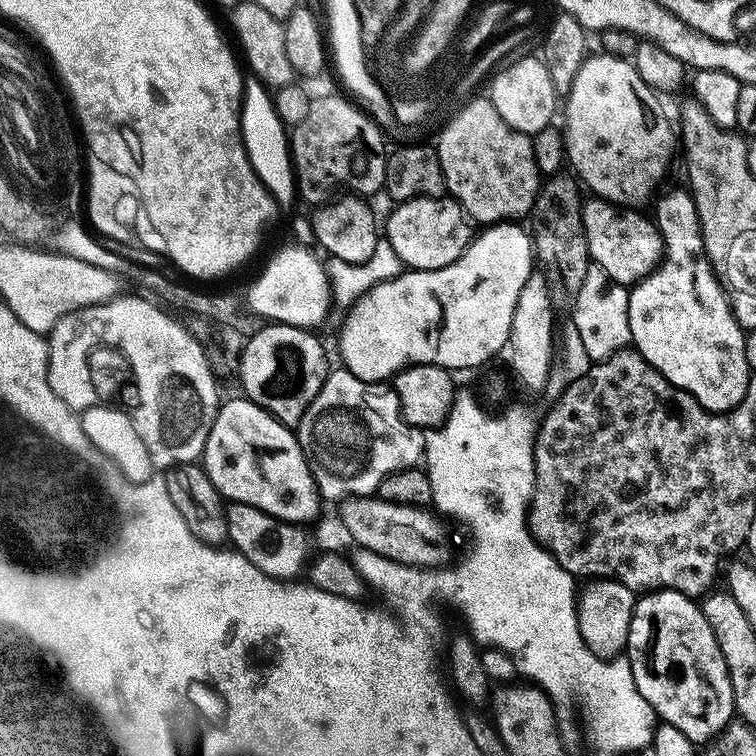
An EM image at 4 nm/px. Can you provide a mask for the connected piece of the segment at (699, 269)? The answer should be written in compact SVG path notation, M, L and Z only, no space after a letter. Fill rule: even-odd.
M688 190L684 192L668 192L660 201L657 199L656 216L654 215L654 223L656 229L660 231L660 237L664 240L664 255L659 264L650 275L644 277L638 283L631 285L628 294L628 317L630 318L630 334L632 335L631 347L642 354L642 358L646 362L650 362L650 366L654 366L654 370L661 372L674 386L678 386L696 399L699 404L708 412L718 412L727 414L733 408L739 406L742 398L748 389L748 377L750 369L746 362L746 350L744 349L745 329L741 328L739 322L734 318L732 307L728 305L728 297L724 295L724 286L716 279L715 272L712 271L705 255L704 255L704 239L700 233L700 219L698 218L698 210L692 201L692 193Z

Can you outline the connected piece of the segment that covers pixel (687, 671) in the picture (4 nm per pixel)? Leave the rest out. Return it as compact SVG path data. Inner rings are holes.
M672 588L652 590L641 595L632 609L626 655L638 686L638 694L650 702L663 723L682 730L682 734L686 734L693 744L707 744L733 720L736 703L726 658L722 658L722 650L718 650L718 638L714 638L712 623L706 619L703 607L693 597L675 592Z

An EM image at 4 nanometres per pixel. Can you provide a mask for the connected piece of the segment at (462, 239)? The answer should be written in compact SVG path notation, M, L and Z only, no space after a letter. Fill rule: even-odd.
M419 196L402 200L388 216L388 225L383 225L383 235L394 246L401 265L412 270L438 270L462 255L465 246L474 235L473 225L464 215L464 207L457 200L443 196Z

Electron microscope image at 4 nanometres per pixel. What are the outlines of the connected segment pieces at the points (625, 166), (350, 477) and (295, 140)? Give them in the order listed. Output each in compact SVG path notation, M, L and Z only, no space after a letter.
M595 54L596 56L589 55L584 58L580 64L580 69L574 75L572 88L569 89L566 99L562 104L562 116L564 112L564 124L562 123L562 131L564 134L564 151L566 153L567 163L572 164L575 175L578 177L579 183L585 189L589 188L593 197L609 200L612 204L619 204L622 208L636 208L637 206L644 206L648 199L653 199L652 191L656 188L656 183L664 176L664 171L668 168L668 163L672 160L672 140L674 144L674 128L668 125L668 120L662 113L656 112L655 104L658 100L657 93L652 91L650 86L646 86L646 82L642 82L642 78L638 78L638 70L632 65L631 60L623 60L617 56L609 56L607 54Z
M337 368L337 372L336 369L329 371L322 390L318 390L314 402L310 402L306 414L302 414L300 423L294 429L316 489L325 501L333 502L346 500L349 496L373 495L391 472L417 467L424 455L424 432L405 422L396 389L368 384L362 378L350 374L347 368Z
M317 95L310 106L310 114L291 129L290 153L295 191L300 200L304 199L311 206L331 201L341 190L360 198L372 198L384 187L388 161L388 152L384 148L385 133L368 112L359 107L356 109L356 104L348 100L340 96Z

